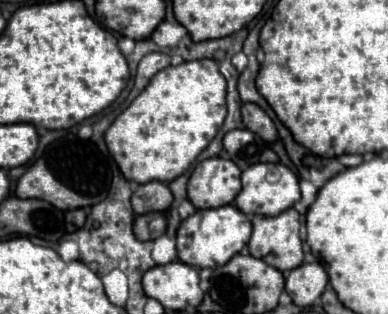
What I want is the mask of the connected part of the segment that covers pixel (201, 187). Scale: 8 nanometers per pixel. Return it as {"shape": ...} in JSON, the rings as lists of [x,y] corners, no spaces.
{"shape":[[[214,156],[196,164],[188,180],[188,200],[198,208],[232,204],[240,192],[240,168],[226,158]]]}

